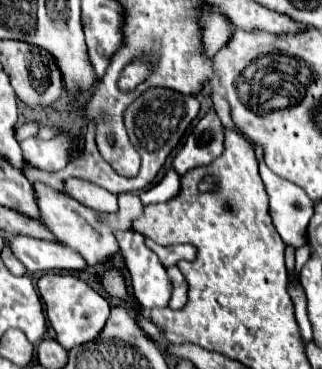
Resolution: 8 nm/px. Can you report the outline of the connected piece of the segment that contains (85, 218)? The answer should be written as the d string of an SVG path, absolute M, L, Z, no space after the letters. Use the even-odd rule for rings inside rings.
M37 182L33 186L35 194L37 194L37 204L41 208L41 220L45 222L45 226L63 242L67 244L69 248L77 250L89 266L99 266L99 264L105 264L111 256L115 256L119 252L119 246L115 242L115 236L113 236L113 230L129 230L131 228L131 222L143 212L143 204L141 200L137 198L137 194L131 194L131 192L123 192L119 194L119 212L117 214L101 214L101 222L97 220L97 212L79 204L77 200L73 200L71 196L65 196L65 194L59 194L57 190Z

